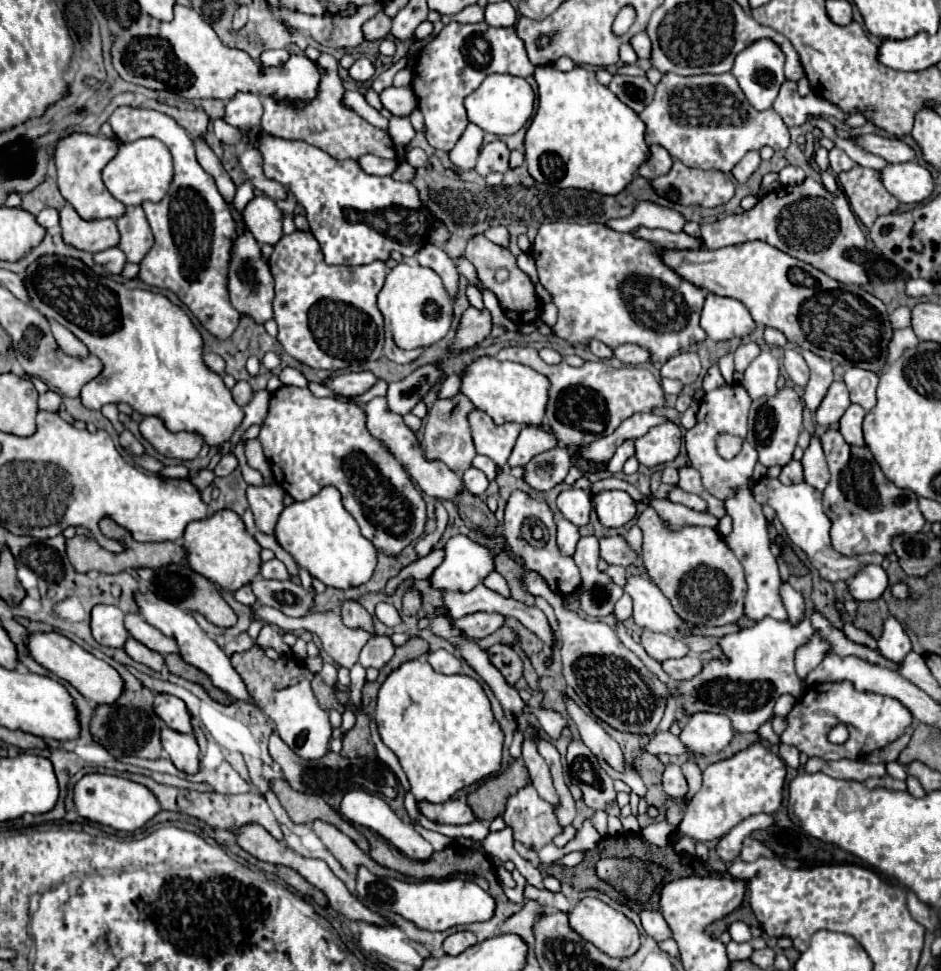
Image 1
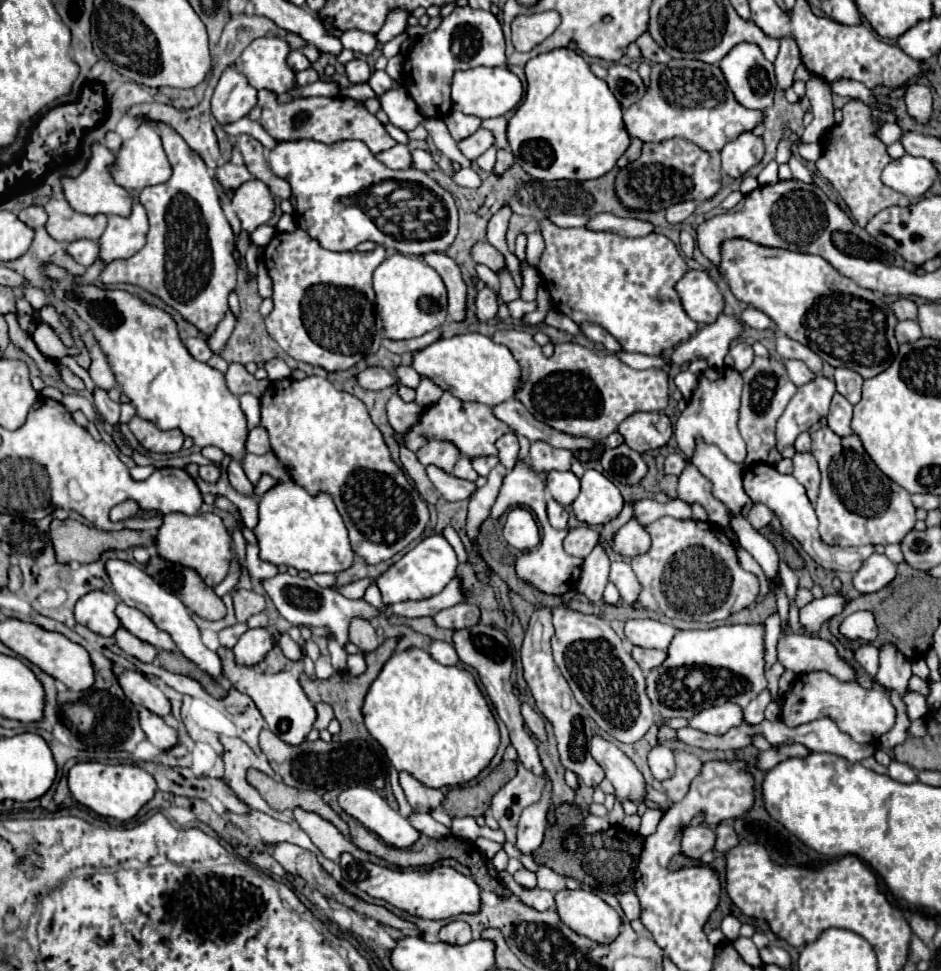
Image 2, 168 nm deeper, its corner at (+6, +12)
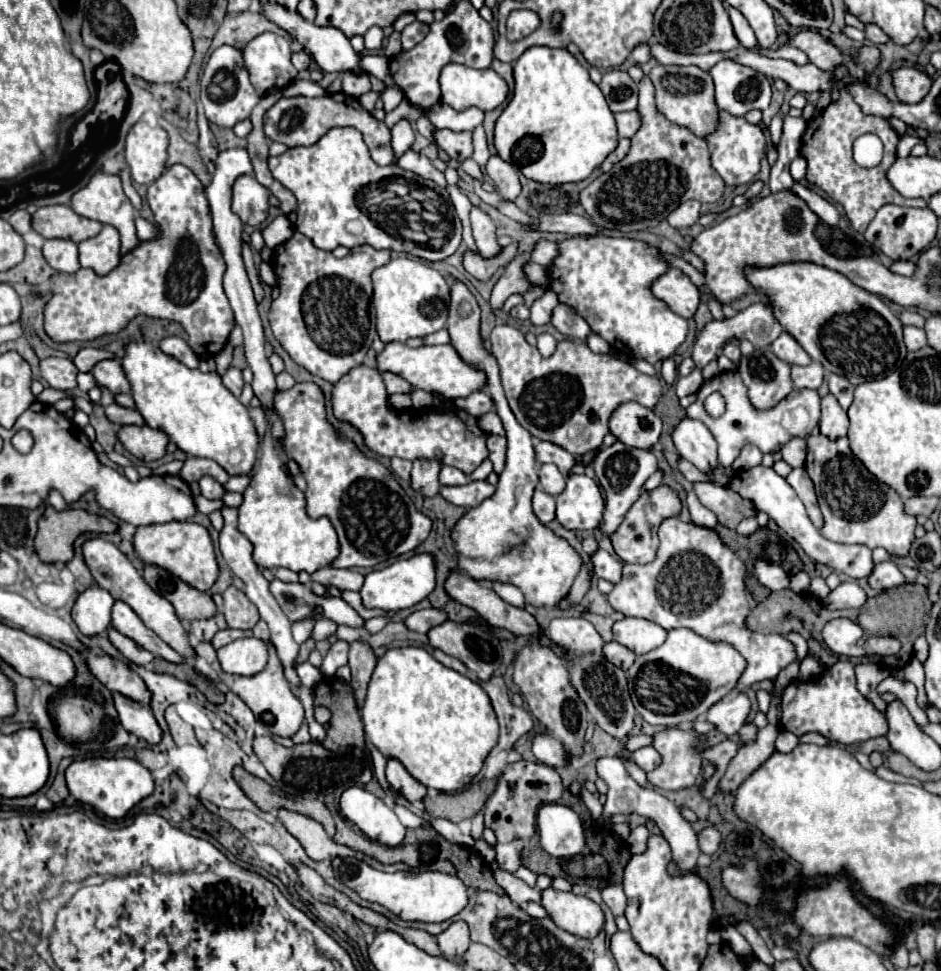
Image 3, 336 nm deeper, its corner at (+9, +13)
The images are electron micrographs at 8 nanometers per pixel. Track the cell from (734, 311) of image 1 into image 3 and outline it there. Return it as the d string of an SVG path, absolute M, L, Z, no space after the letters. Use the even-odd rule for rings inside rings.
M669 269L649 287L653 297L665 301L677 315L691 319L699 307L701 293L681 269Z

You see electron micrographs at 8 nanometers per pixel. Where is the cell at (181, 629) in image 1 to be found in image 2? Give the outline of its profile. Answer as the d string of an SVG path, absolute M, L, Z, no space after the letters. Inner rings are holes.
M108 560L106 562L106 570L108 570L108 576L112 580L112 588L114 592L122 598L124 604L132 606L132 608L138 608L140 612L144 612L160 630L168 632L176 644L176 648L188 658L192 660L200 670L204 670L206 674L210 674L212 678L220 678L224 672L222 672L222 662L220 662L220 656L214 652L214 650L208 650L200 638L200 630L198 626L194 624L192 616L190 616L190 610L180 602L180 598L176 598L174 594L166 592L156 580L152 580L144 570L136 568L134 564L128 564L128 562L122 562L122 560Z

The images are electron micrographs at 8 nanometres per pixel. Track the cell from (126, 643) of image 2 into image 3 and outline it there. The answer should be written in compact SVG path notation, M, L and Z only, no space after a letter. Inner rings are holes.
M109 627L109 641L135 665L149 665L153 661L153 653L149 653L147 649L139 647L137 643L133 643L129 637L121 635L119 631L115 631L113 627Z

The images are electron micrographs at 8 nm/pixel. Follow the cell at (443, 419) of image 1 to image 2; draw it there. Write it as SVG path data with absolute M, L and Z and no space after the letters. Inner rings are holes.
M428 438L428 442L416 452L416 456L424 466L436 464L442 470L450 472L460 458L460 450L456 450L456 446L452 446L452 442L440 442L436 438Z

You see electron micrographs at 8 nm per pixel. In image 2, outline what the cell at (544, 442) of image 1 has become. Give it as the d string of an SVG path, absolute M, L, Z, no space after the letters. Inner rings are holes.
M508 432L508 434L504 434L504 436L496 442L496 448L498 448L498 452L500 452L500 454L498 454L500 462L502 462L508 470L512 470L516 458L518 458L518 450L520 450L516 432Z

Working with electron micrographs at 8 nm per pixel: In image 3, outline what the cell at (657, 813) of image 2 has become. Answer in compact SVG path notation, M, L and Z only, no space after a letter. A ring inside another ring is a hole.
M639 825L639 827L635 827L635 829L631 831L629 839L627 839L631 853L633 853L633 855L639 855L639 853L643 853L643 851L647 849L647 839L649 839L649 831L647 831L647 827L645 827L645 825Z

